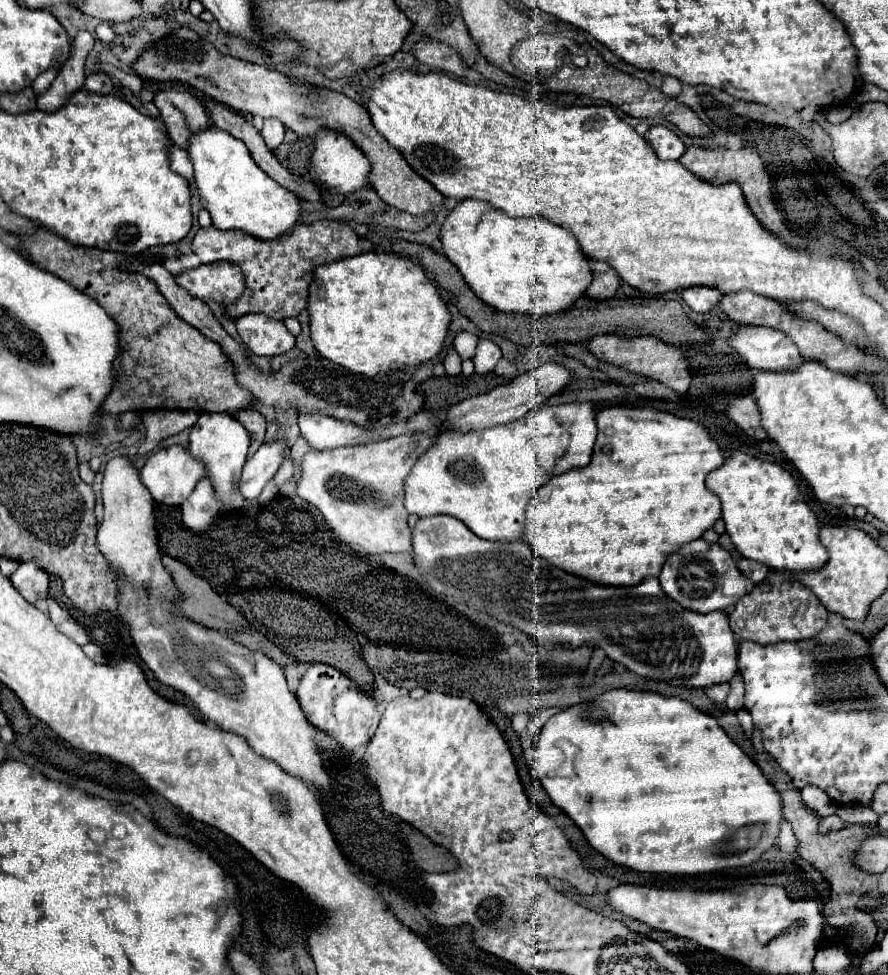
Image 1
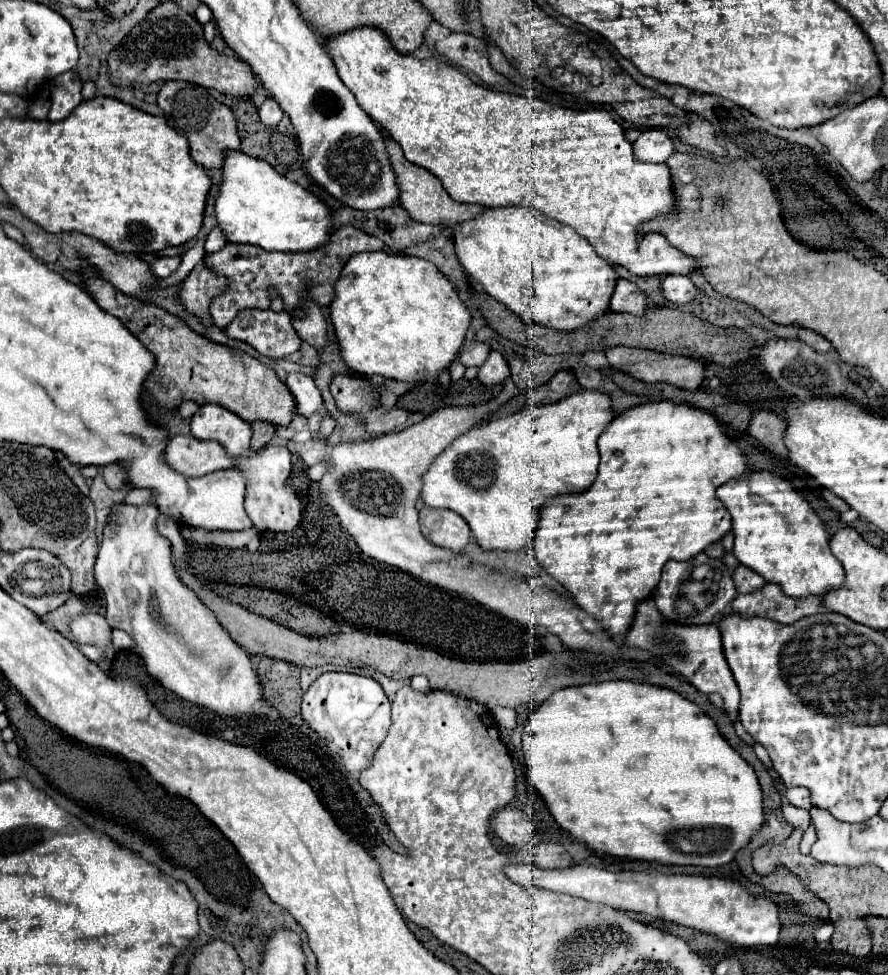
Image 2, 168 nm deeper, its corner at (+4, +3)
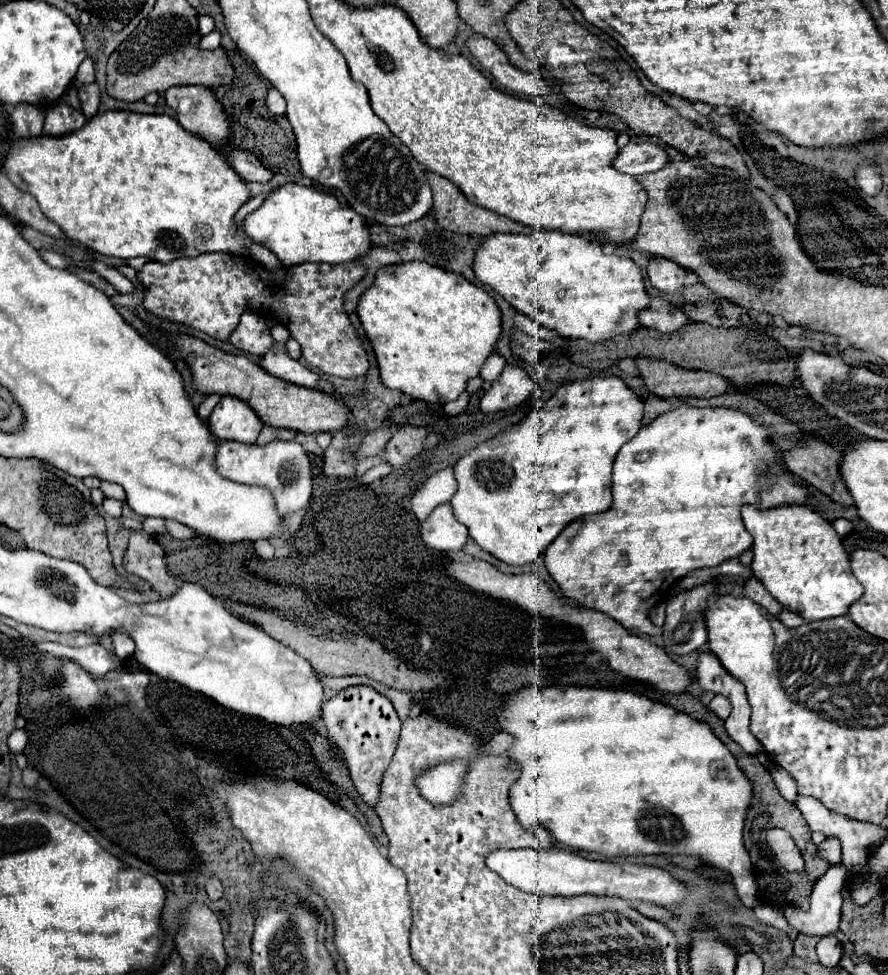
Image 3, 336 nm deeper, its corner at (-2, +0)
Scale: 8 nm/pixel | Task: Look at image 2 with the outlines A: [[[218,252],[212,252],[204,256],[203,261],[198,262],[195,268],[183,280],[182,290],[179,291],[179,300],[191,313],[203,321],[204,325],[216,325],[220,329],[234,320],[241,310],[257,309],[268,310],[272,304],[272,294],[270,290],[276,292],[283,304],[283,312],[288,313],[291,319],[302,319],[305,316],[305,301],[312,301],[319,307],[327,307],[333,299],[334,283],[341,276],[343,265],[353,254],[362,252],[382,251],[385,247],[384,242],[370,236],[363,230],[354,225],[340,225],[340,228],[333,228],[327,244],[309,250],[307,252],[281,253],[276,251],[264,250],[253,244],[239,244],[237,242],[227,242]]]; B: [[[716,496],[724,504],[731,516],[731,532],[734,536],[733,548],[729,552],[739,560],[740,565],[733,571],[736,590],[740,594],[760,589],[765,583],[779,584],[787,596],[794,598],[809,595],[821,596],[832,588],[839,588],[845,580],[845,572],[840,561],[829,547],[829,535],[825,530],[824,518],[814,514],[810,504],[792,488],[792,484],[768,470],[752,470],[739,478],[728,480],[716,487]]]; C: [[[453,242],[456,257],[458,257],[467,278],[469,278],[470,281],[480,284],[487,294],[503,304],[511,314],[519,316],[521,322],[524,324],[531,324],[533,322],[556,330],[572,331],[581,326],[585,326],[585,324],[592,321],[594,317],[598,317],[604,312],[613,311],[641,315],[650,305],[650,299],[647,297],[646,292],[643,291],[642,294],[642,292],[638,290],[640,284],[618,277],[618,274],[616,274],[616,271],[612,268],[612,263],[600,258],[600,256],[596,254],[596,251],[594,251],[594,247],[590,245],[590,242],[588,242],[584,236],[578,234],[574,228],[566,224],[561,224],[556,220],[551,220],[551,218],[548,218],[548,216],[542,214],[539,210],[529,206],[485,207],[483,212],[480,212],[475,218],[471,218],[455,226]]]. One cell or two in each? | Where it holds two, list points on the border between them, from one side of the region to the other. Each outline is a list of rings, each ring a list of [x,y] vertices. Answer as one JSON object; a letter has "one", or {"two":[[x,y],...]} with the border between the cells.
{"A":{"two":[[204,261],[210,271],[226,281],[222,291],[208,304],[213,324]]},"B":{"two":[[740,563],[756,571],[766,582]]},"C":{"two":[[619,277],[614,281],[614,287],[610,293],[609,310]]}}

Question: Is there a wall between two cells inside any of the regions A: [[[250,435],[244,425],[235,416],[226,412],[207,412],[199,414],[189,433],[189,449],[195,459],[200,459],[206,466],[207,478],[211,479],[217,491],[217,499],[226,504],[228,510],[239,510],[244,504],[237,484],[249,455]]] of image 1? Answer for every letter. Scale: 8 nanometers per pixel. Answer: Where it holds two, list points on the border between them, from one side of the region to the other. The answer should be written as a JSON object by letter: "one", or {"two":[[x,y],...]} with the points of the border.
{"A":"one"}

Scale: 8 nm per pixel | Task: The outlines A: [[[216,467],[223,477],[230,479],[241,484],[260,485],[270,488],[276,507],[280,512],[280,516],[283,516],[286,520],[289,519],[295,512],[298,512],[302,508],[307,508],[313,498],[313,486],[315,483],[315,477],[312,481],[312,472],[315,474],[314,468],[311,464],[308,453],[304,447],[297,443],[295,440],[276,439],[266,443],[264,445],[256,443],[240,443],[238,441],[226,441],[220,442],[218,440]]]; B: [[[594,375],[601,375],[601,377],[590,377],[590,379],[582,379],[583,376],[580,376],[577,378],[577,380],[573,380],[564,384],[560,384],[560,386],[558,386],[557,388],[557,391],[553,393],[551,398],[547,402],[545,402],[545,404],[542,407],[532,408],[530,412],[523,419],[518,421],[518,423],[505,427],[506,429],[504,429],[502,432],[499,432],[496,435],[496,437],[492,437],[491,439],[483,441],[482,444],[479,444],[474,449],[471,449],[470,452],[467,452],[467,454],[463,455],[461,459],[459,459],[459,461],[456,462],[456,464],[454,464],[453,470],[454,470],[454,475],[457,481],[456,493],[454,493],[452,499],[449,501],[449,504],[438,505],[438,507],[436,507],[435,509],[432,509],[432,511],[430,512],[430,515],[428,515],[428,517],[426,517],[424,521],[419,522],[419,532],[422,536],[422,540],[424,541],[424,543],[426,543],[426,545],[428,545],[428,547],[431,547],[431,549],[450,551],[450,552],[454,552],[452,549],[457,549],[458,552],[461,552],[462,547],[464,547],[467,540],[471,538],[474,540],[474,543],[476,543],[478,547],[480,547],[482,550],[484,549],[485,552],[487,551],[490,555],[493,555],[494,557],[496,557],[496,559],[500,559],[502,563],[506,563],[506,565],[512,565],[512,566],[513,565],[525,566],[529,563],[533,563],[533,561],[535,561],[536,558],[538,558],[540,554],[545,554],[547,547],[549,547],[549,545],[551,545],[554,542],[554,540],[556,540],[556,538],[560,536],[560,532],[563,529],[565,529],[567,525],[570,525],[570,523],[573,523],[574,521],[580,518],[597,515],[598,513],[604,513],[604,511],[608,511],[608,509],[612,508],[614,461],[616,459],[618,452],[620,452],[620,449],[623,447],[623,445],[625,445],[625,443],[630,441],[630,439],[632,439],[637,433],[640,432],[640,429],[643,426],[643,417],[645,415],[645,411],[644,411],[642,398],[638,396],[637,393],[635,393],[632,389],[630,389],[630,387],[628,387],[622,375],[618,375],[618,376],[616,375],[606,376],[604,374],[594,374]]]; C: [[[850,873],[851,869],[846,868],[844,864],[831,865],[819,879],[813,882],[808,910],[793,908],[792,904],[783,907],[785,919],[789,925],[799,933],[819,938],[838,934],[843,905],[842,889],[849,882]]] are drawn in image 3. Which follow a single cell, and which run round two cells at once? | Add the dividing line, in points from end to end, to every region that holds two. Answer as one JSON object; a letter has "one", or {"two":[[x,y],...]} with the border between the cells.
{"A":"one","B":{"two":[[448,504],[451,506],[455,518],[467,529],[469,537]]},"C":"one"}

